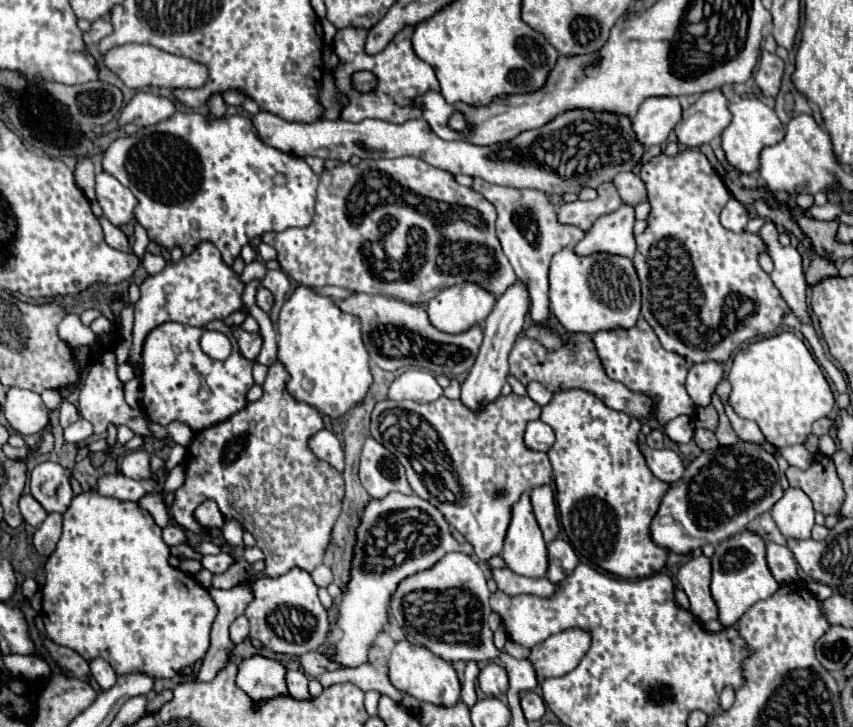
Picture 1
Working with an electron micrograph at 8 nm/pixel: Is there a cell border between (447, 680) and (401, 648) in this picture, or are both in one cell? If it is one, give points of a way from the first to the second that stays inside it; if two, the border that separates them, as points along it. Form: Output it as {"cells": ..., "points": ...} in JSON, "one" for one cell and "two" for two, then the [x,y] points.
{"cells":"one","points":[[424,661]]}

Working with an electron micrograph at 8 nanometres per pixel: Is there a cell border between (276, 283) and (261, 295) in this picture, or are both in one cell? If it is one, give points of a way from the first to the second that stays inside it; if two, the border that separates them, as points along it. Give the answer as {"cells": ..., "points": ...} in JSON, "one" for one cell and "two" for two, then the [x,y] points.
{"cells":"two","points":[[259,286],[268,288],[268,290],[270,290],[270,292],[272,292],[272,294],[274,295],[272,309],[268,313]]}

